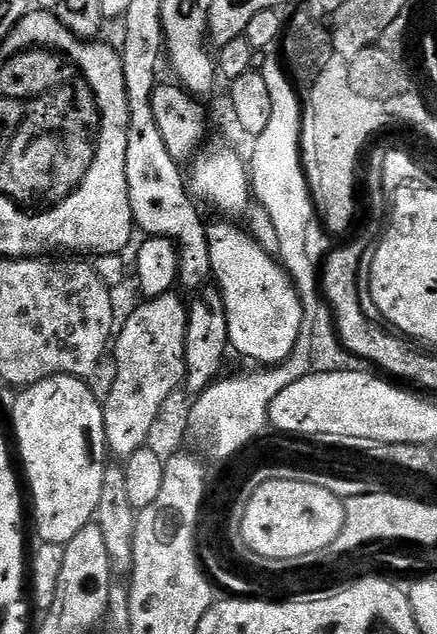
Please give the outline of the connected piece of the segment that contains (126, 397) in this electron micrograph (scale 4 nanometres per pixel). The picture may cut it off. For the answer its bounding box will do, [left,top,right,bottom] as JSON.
[102,293,188,461]

